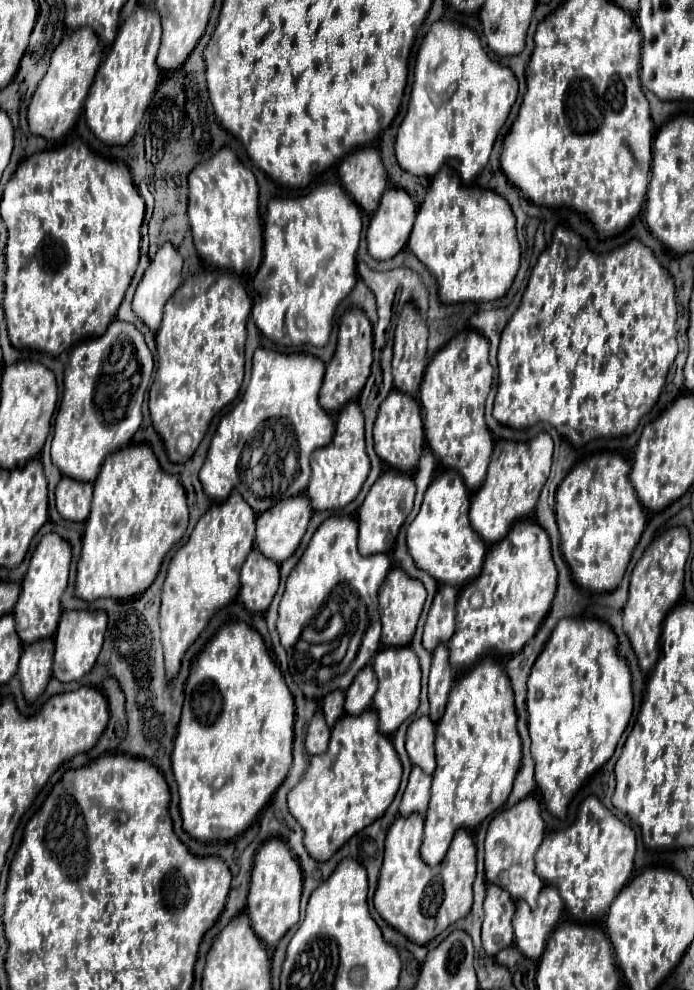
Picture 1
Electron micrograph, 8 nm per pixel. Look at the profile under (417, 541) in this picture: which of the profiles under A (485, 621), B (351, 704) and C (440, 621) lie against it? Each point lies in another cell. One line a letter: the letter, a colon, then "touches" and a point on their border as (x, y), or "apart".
A: touches (480, 569)
B: apart
C: touches (449, 585)

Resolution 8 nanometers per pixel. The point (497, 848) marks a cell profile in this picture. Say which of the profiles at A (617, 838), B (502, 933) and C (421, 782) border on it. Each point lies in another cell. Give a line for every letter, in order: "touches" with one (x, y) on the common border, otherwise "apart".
A: touches (534, 860)
B: touches (504, 889)
C: apart

